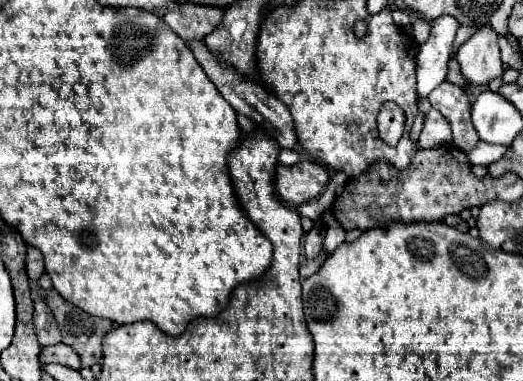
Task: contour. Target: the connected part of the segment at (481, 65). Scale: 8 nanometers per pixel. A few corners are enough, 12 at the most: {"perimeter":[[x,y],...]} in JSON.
{"perimeter":[[492,27],[478,29],[456,53],[468,85],[502,77]]}

